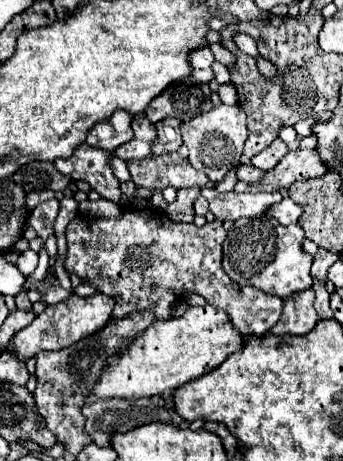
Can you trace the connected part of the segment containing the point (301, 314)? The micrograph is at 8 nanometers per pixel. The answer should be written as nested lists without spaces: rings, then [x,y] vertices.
[[[311,288],[297,292],[295,296],[291,296],[291,300],[285,300],[283,314],[279,322],[271,328],[271,334],[301,336],[311,332],[319,320],[313,302],[315,302],[315,292]]]

